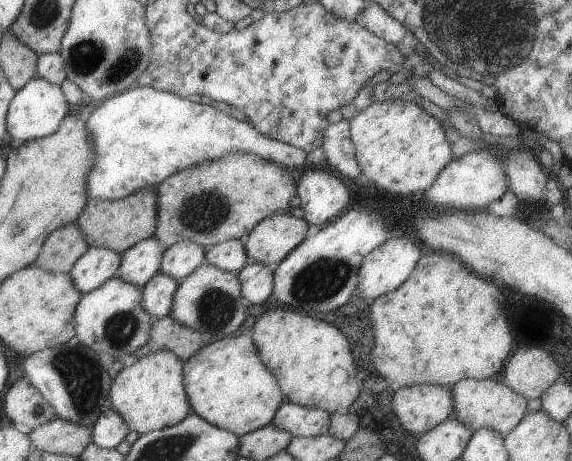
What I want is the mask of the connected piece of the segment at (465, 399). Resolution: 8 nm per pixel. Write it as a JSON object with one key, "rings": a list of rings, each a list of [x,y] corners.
{"rings":[[[487,377],[479,381],[461,379],[457,385],[453,385],[451,395],[455,403],[453,417],[457,421],[471,427],[471,431],[493,429],[493,431],[499,431],[503,437],[509,435],[509,431],[513,431],[513,427],[517,427],[517,423],[527,415],[527,405],[529,405],[529,401],[523,395],[509,389],[505,383],[499,383],[495,377]]]}

